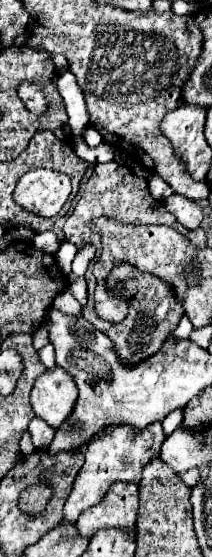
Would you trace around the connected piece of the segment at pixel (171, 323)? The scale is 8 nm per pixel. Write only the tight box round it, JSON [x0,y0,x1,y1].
[83,261,184,363]

